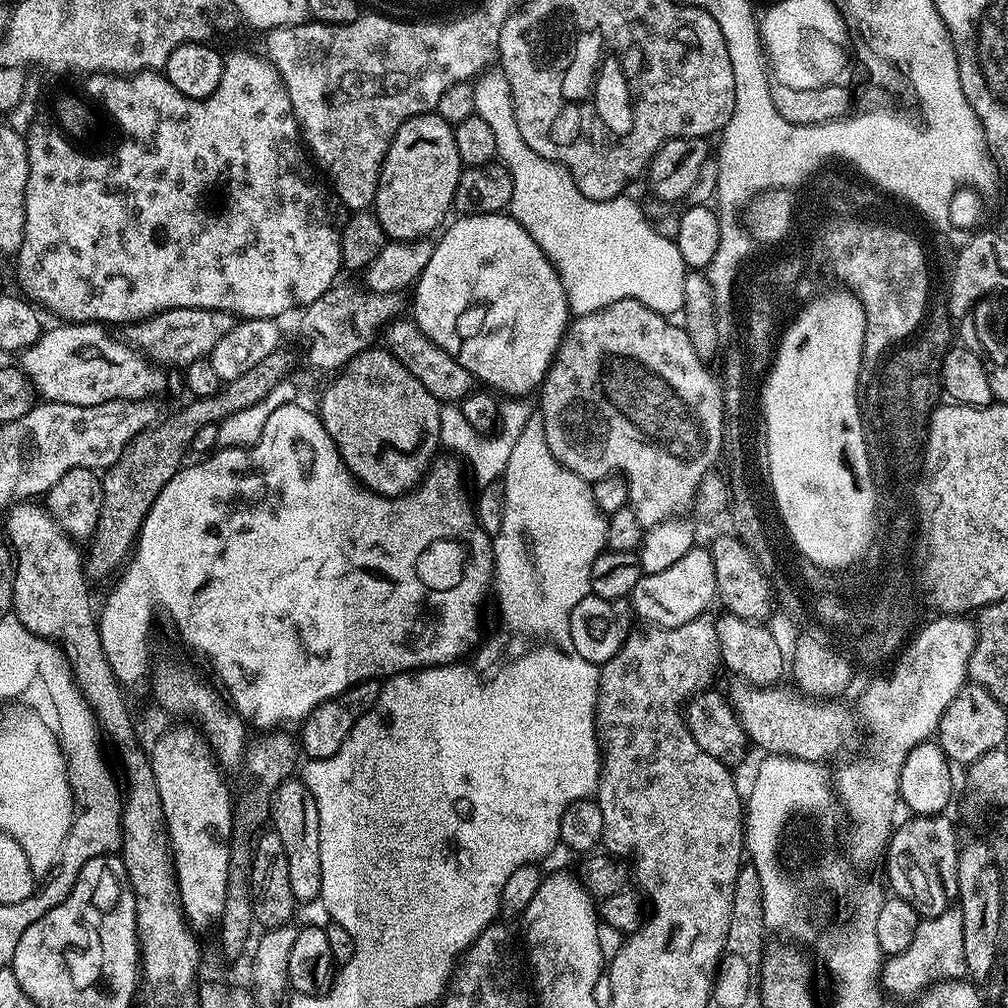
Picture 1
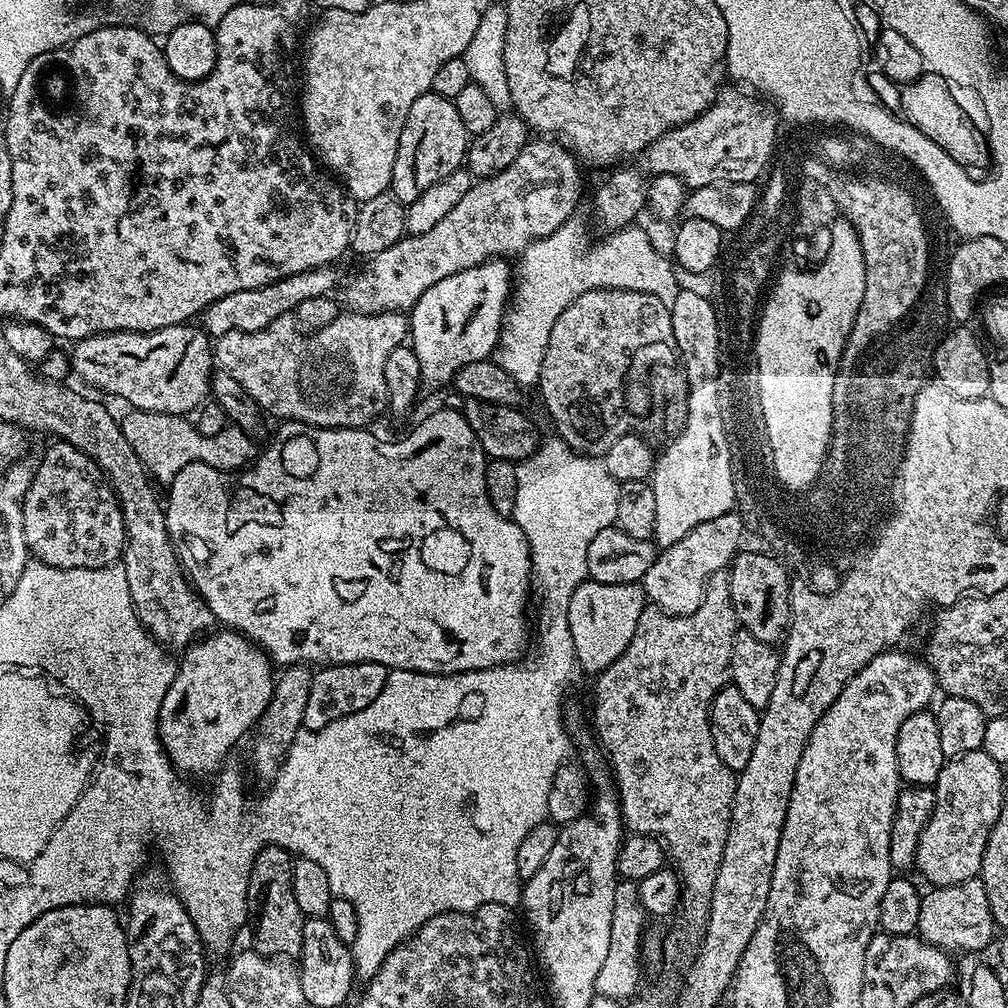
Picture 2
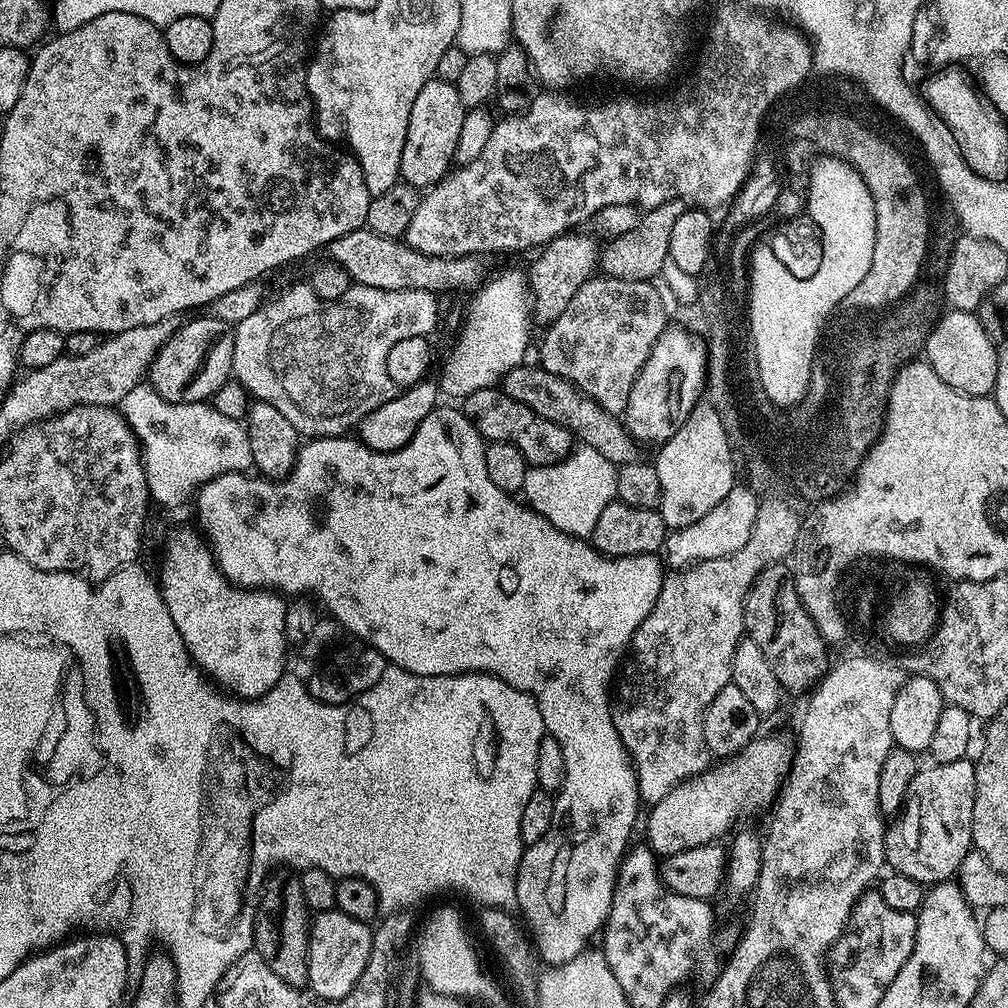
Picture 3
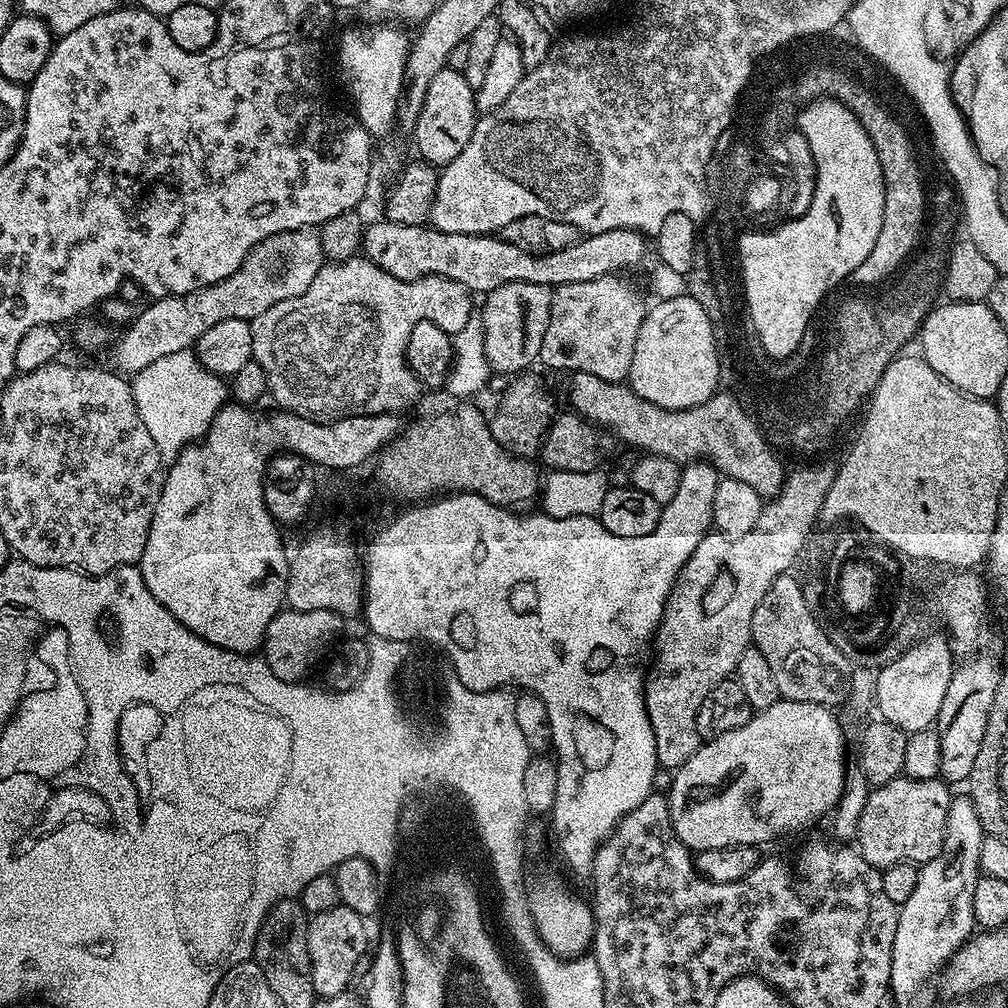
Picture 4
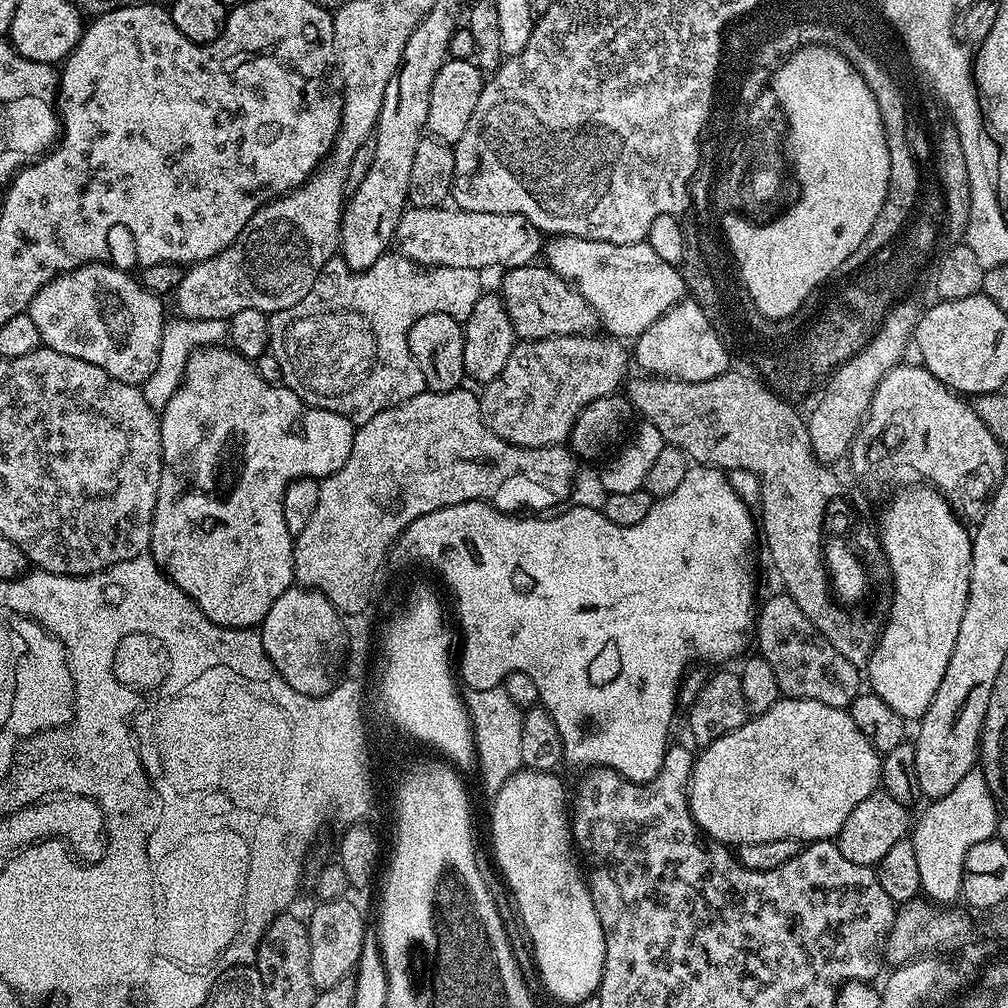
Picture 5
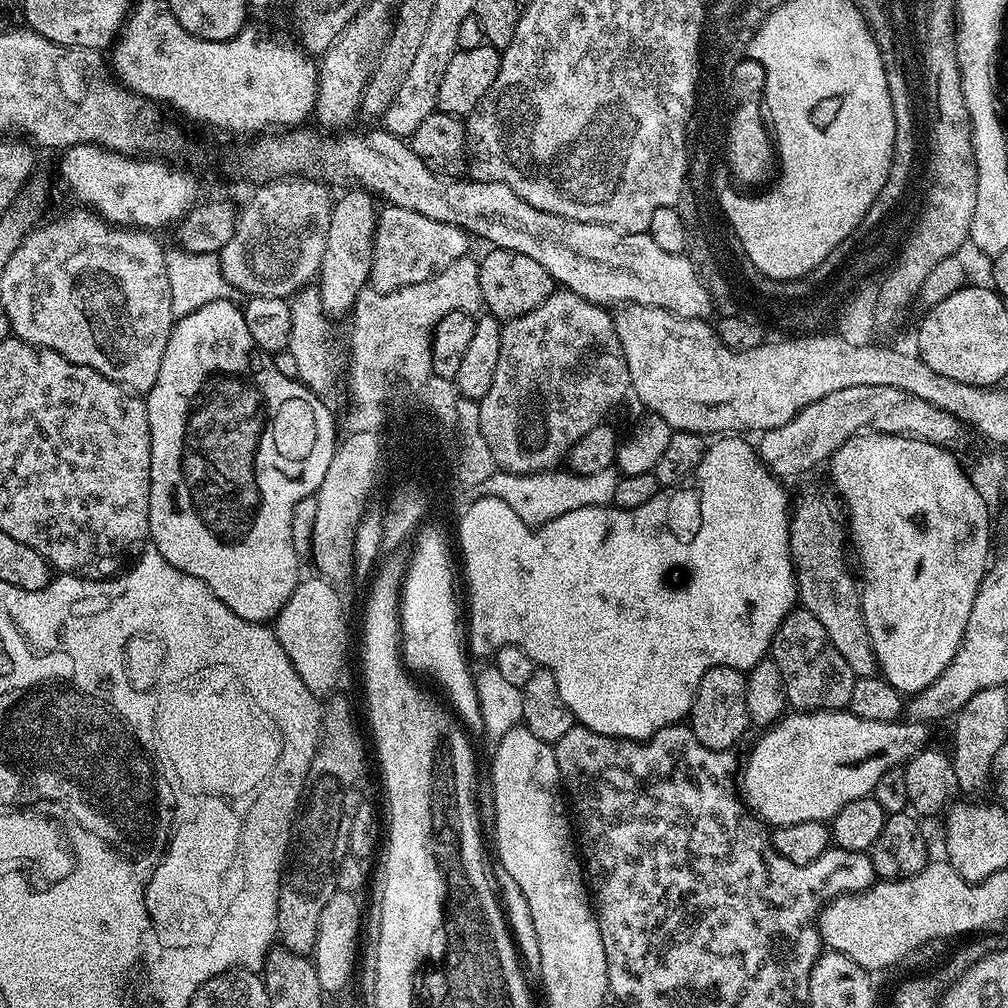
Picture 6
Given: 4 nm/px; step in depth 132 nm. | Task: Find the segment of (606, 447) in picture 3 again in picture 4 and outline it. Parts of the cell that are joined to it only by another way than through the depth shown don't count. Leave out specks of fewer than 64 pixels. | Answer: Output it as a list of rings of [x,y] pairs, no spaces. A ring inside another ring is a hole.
[[[573,372],[567,379],[571,411],[611,433],[621,445],[641,448],[639,451],[649,456],[681,462],[707,462],[717,473],[738,478],[738,482],[746,482],[746,486],[754,486],[762,498],[779,494],[786,467],[776,457],[779,456],[777,449],[768,443],[749,409],[747,412],[735,395],[720,390],[693,408],[666,410],[654,406],[654,402],[646,402],[646,398],[638,398],[638,394],[634,394],[634,390],[624,382],[615,384],[585,372]]]

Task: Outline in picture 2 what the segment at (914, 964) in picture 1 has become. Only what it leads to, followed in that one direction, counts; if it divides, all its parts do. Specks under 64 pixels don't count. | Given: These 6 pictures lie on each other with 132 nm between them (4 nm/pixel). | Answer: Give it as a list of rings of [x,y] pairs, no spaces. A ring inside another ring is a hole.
[[[980,879],[958,882],[954,886],[933,887],[932,892],[921,895],[922,914],[918,914],[916,932],[920,939],[949,954],[956,952],[980,952],[988,943],[993,943],[997,926],[992,921],[990,902]]]

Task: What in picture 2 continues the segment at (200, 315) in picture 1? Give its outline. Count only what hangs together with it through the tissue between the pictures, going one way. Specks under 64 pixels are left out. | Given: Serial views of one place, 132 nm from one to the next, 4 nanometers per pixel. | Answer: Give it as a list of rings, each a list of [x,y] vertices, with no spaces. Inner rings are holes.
[[[325,266],[322,268],[311,268],[305,272],[299,272],[293,276],[287,276],[281,280],[270,282],[261,288],[254,290],[238,290],[234,294],[226,294],[226,298],[218,298],[209,308],[202,313],[202,327],[209,337],[218,338],[222,334],[231,332],[257,332],[270,322],[283,321],[284,315],[295,313],[296,308],[306,298],[318,298],[329,295],[336,284],[336,268]]]

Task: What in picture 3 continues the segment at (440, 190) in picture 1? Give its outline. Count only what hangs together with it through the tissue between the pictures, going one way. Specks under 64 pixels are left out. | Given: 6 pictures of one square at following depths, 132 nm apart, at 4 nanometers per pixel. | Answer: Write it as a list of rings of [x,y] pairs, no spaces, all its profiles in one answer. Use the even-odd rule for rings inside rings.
[[[433,78],[418,90],[418,98],[414,98],[414,107],[410,109],[406,146],[402,146],[400,180],[403,183],[417,190],[427,190],[448,175],[450,165],[456,159],[458,133],[462,131],[465,111],[455,83]]]

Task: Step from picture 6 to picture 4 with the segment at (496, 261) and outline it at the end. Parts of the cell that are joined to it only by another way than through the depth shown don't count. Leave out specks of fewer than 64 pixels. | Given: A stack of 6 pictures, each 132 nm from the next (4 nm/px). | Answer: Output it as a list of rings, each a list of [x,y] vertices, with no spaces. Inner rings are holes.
[[[619,275],[599,276],[590,282],[570,282],[555,285],[550,301],[550,315],[546,338],[542,342],[539,363],[548,368],[565,368],[565,373],[585,372],[594,378],[609,380],[615,384],[627,381],[630,358],[634,356],[634,342],[644,321],[646,303],[636,288],[631,288]]]

